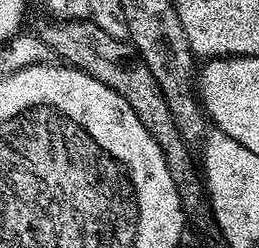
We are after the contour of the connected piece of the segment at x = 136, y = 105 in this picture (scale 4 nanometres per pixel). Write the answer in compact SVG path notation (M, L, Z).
M88 18L70 21L49 21L45 28L39 31L39 36L53 50L58 60L64 61L70 67L76 67L78 71L95 77L95 81L103 81L119 97L123 97L135 109L135 117L143 121L143 129L151 133L167 161L167 169L171 173L171 181L175 181L175 189L181 198L181 208L186 213L188 222L193 223L201 231L213 231L215 220L213 209L207 198L207 188L203 182L200 170L193 168L193 155L189 152L190 144L179 133L175 121L171 117L171 109L167 101L161 95L159 85L147 69L147 65L141 62L140 55L133 50L128 42L111 37L109 33L103 33L99 25L95 25Z

